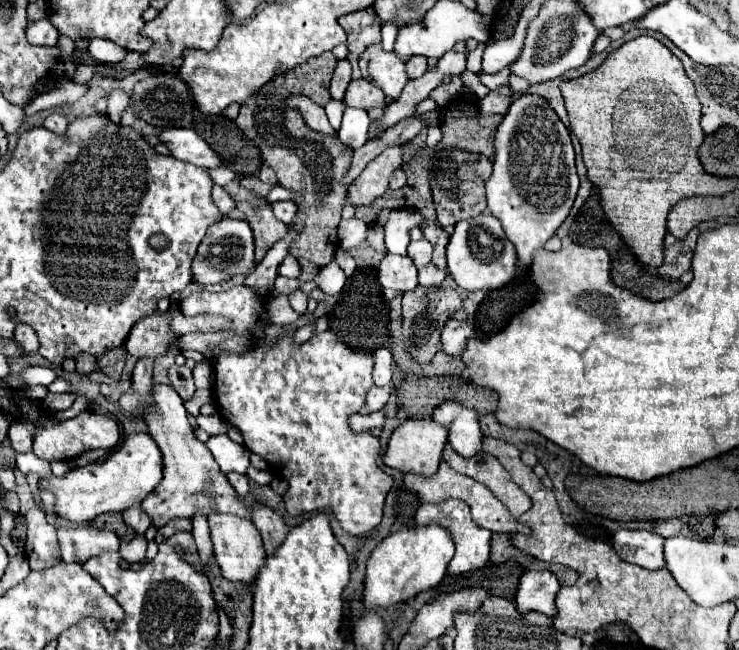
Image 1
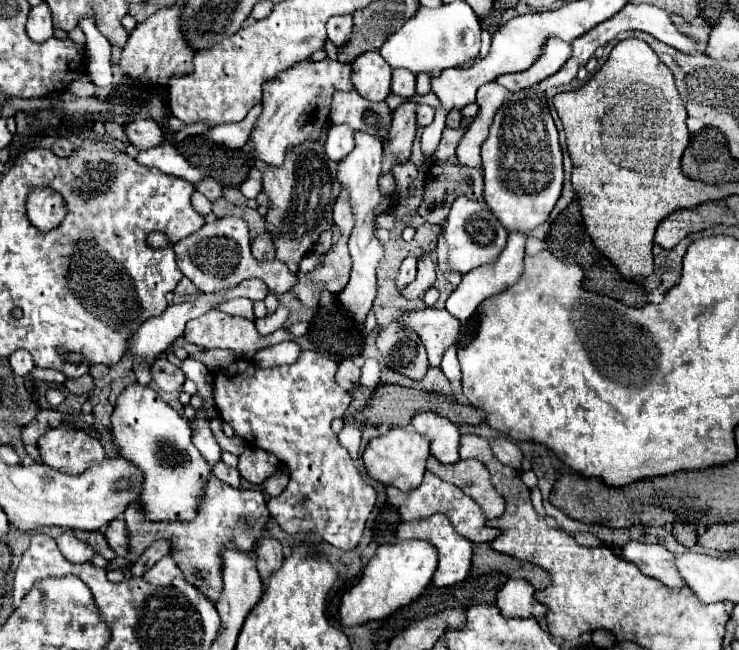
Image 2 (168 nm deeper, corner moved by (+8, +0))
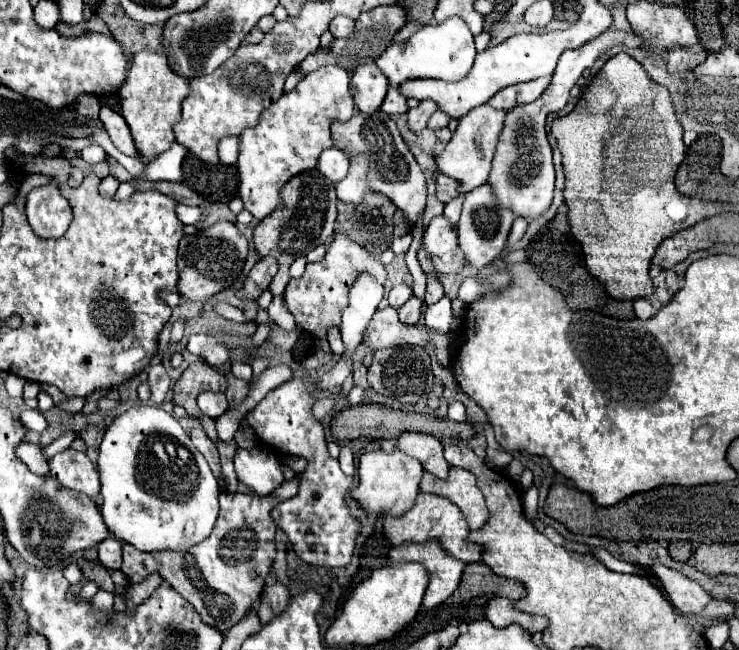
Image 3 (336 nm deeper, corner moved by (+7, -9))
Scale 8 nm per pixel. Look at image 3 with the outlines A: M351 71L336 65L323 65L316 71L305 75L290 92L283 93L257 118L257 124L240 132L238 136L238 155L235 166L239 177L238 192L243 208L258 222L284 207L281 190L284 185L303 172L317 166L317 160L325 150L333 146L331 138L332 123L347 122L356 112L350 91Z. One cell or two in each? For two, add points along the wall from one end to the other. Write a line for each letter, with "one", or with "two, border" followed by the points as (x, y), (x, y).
A: one

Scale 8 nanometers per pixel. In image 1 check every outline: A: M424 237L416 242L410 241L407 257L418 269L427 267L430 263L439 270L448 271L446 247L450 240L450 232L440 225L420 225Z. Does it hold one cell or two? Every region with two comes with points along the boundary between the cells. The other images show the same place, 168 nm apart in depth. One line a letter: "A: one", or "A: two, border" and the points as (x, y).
A: two, border (425, 237), (432, 246), (431, 262)

